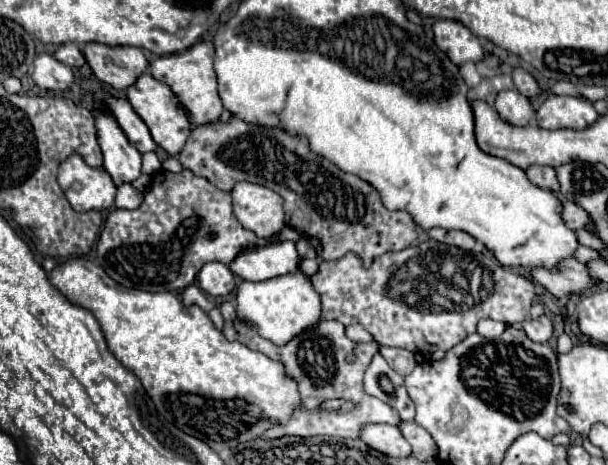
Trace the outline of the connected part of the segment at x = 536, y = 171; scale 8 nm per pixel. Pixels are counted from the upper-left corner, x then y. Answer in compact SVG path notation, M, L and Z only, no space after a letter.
M532 165L528 171L526 171L528 179L532 185L540 187L540 189L546 189L546 191L554 191L558 193L560 191L560 183L556 181L556 171L552 167L540 167L540 165Z

